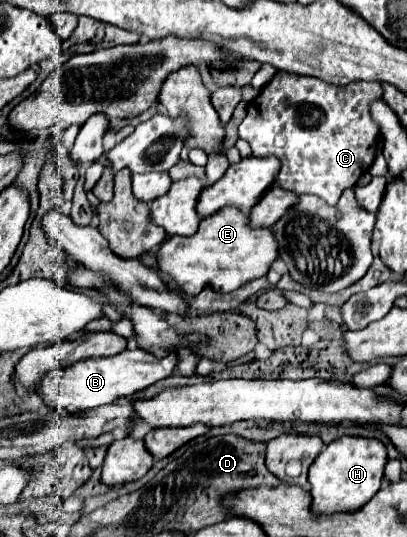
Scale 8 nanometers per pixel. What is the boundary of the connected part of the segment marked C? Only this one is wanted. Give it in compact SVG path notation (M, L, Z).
M276 71L272 81L250 101L248 115L240 123L240 139L248 141L252 155L276 155L282 163L278 185L292 193L312 193L328 205L336 205L342 191L370 169L376 157L378 125L370 117L370 101L382 95L376 81L332 85L316 77Z

